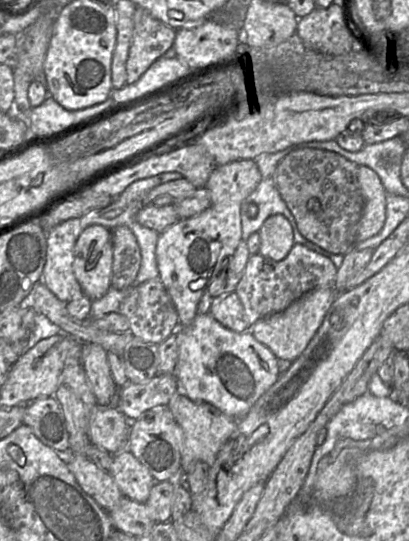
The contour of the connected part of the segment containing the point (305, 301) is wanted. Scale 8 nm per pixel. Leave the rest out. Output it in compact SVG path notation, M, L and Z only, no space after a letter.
M320 287L311 290L295 300L285 310L270 314L256 321L251 326L250 332L275 357L293 362L304 351L320 327L336 296L337 292L334 287Z

